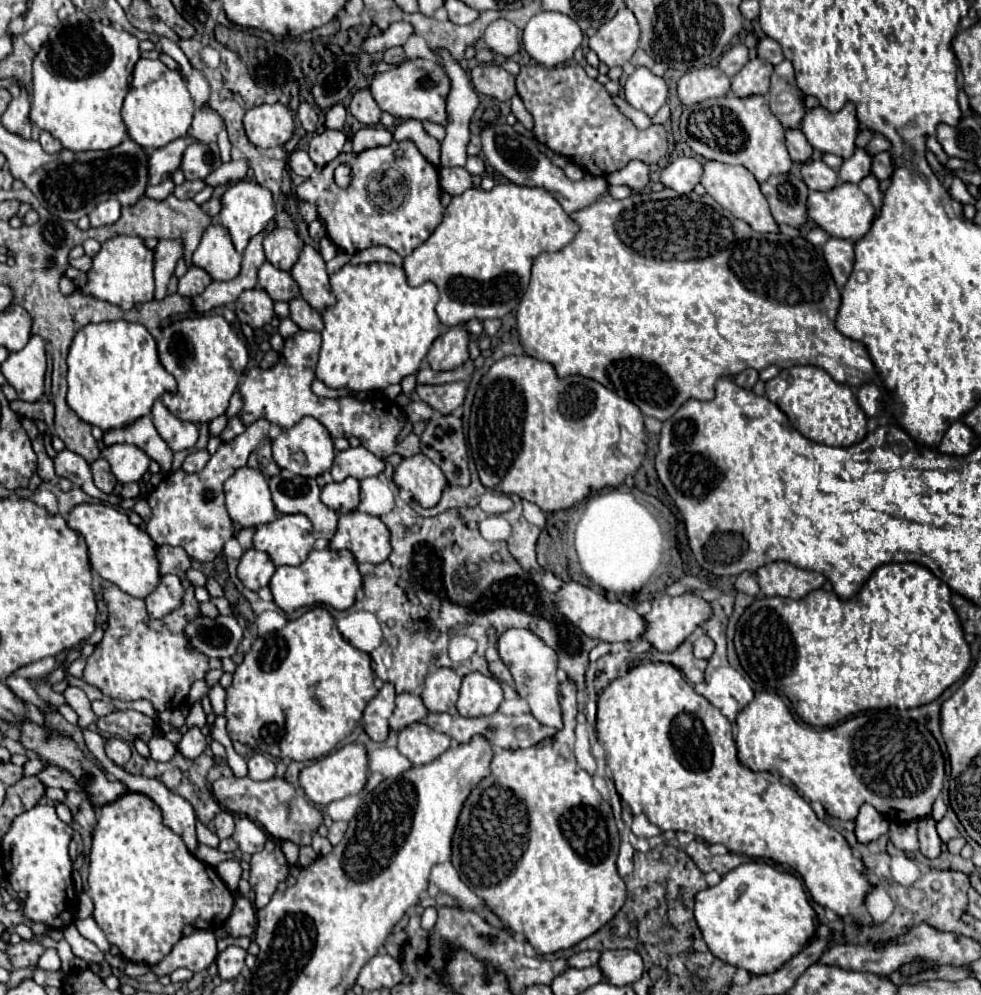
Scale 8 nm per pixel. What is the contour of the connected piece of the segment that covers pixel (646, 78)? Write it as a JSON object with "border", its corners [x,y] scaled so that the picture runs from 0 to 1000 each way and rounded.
{"border":[[[650,67],[636,85],[638,102],[656,112],[661,118],[667,118],[669,112],[681,102],[681,87],[675,77],[667,75],[661,67]]]}

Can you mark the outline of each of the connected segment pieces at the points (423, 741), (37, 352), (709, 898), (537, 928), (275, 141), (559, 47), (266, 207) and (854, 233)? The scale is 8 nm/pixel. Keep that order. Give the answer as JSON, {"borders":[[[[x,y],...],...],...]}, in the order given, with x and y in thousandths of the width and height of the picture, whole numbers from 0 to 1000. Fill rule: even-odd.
{"borders":[[[[420,727],[406,739],[406,755],[422,769],[434,769],[459,751],[459,741],[442,735],[434,727]]],[[[33,337],[22,353],[10,355],[2,365],[2,377],[16,391],[18,401],[39,403],[45,395],[47,351],[41,337]]],[[[773,865],[752,869],[748,875],[740,877],[730,891],[714,895],[709,899],[707,920],[722,954],[738,968],[756,972],[767,980],[783,980],[793,976],[801,966],[813,960],[832,938],[832,916],[826,912],[815,883]]],[[[583,682],[571,688],[575,731],[563,743],[538,753],[512,753],[502,749],[502,777],[491,783],[475,803],[461,847],[461,869],[469,877],[469,883],[493,904],[524,938],[534,940],[548,960],[585,952],[616,932],[638,906],[638,889],[628,875],[632,841],[624,813],[606,793],[603,779],[587,773],[587,694]]],[[[269,104],[249,116],[249,130],[253,140],[265,150],[287,148],[300,134],[300,120],[292,106]]],[[[550,11],[538,21],[536,29],[532,31],[532,41],[534,41],[534,49],[540,53],[540,57],[546,63],[557,65],[557,67],[567,67],[567,65],[573,65],[583,59],[585,49],[591,47],[591,43],[593,43],[593,31],[591,31],[589,23],[575,13]]],[[[243,182],[239,184],[228,196],[226,196],[226,212],[222,216],[222,222],[232,230],[234,238],[236,238],[236,244],[241,248],[243,254],[247,254],[253,246],[253,242],[267,234],[271,230],[271,226],[279,220],[279,200],[277,200],[277,194],[275,190],[259,184],[259,182]]],[[[885,176],[885,192],[891,192],[885,196],[885,202],[883,202],[883,192],[879,190],[877,184],[856,184],[854,188],[850,188],[842,194],[826,192],[824,216],[834,228],[844,232],[848,238],[875,242],[885,234],[893,214],[899,210],[899,202],[901,202],[901,194],[897,194],[897,182],[891,176]]]]}

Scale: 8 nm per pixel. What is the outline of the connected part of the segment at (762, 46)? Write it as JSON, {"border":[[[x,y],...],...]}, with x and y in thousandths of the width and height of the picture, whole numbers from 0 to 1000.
{"border":[[[779,37],[779,39],[773,43],[773,57],[775,57],[775,59],[781,59],[781,61],[787,63],[787,65],[793,65],[793,63],[799,61],[799,55],[797,55],[795,45],[793,45],[789,39],[785,39],[785,37]]]}

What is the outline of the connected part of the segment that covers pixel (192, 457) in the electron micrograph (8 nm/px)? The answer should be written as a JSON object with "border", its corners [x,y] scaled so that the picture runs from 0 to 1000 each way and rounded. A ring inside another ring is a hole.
{"border":[[[204,451],[204,453],[194,455],[194,457],[188,461],[186,471],[188,471],[190,475],[202,475],[202,473],[206,473],[206,471],[210,469],[212,463],[214,463],[214,455],[212,455],[210,451]]]}

